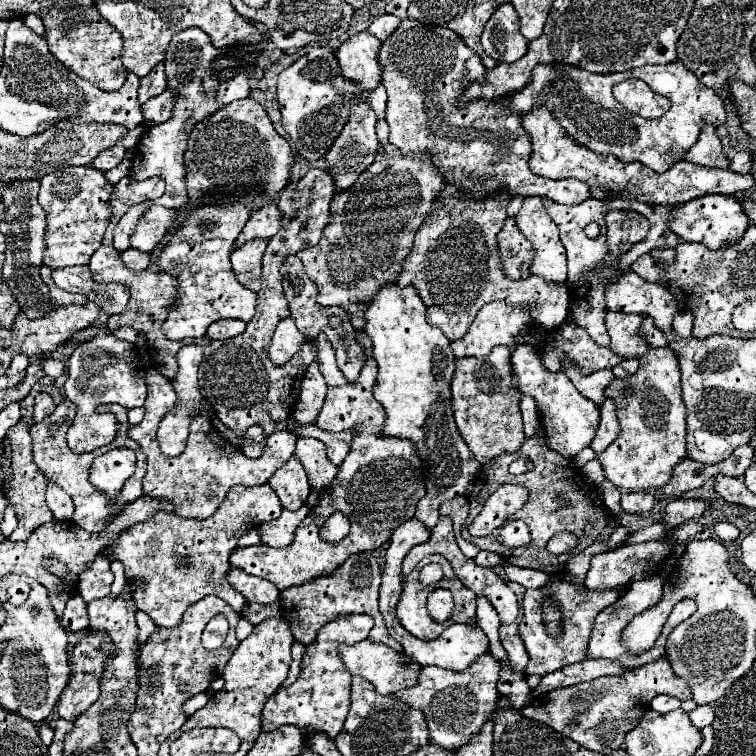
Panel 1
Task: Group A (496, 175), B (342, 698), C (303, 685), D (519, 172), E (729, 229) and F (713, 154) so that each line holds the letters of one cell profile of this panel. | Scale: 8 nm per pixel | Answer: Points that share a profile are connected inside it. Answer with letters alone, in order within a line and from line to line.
A D
B C
E
F

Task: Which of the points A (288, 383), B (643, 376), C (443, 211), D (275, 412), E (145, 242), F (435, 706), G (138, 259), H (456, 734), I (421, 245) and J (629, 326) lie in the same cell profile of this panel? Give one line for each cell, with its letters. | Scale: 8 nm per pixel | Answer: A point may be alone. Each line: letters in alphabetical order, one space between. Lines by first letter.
A D
B
C I
E
F H
G
J

